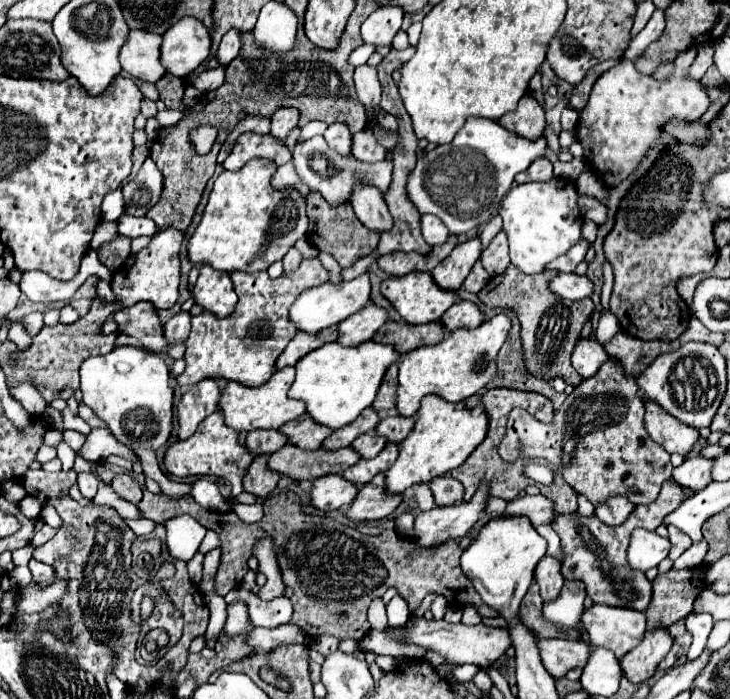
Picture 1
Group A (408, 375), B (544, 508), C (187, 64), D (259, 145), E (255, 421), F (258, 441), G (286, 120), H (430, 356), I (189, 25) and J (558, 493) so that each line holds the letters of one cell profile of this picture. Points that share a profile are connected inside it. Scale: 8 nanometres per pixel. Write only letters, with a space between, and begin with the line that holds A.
A H
B
C I
D
E
F
G
J

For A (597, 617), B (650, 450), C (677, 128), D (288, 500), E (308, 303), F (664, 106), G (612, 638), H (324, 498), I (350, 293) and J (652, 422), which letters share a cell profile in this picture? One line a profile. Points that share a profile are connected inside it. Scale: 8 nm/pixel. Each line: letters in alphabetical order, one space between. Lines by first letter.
A G
B
C
D
E I
F
H
J

